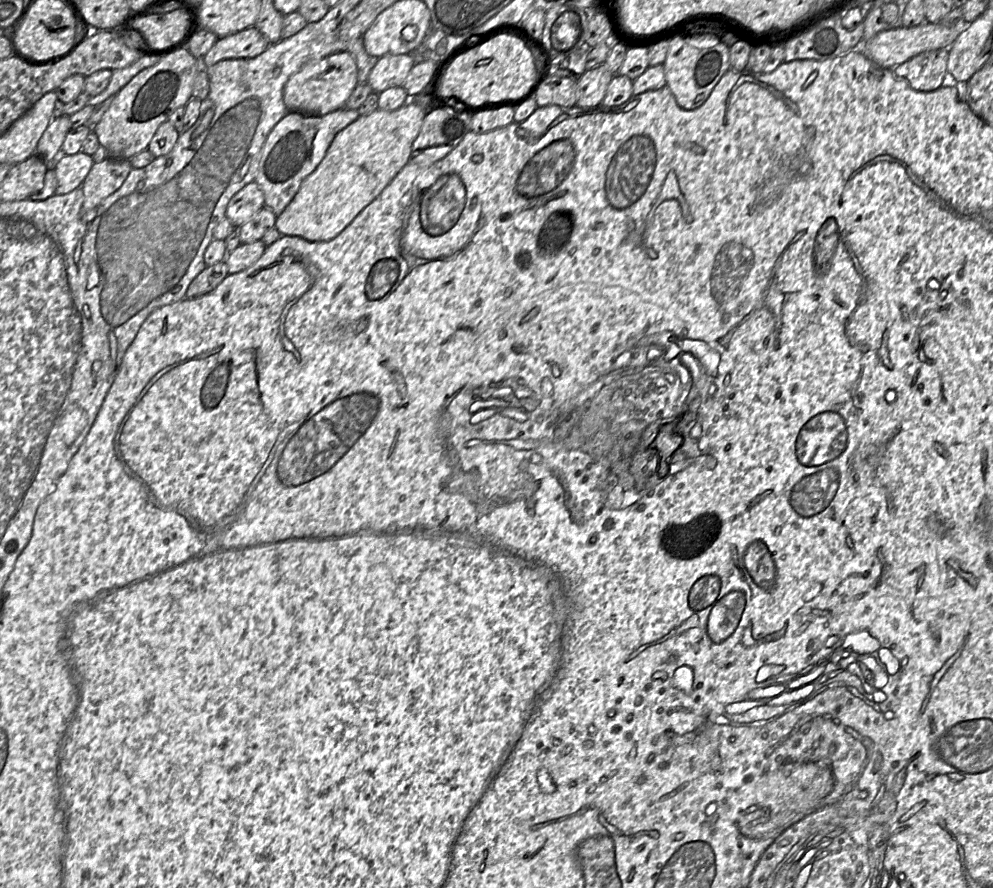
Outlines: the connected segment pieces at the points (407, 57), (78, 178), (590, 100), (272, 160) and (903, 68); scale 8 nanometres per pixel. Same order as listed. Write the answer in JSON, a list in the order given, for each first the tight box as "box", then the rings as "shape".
[{"box":[367,53,414,93],"shape":[[[412,53],[386,54],[378,59],[370,71],[367,83],[376,93],[391,87],[403,86],[414,65]]]},{"box":[54,151,94,194],"shape":[[[83,151],[63,155],[54,168],[57,177],[55,194],[65,194],[81,187],[94,163],[92,156]]]},{"box":[576,65,614,108],"shape":[[[605,65],[586,70],[577,79],[576,105],[581,108],[601,106],[613,76],[614,74]]]},{"box":[254,107,359,216],"shape":[[[345,107],[327,114],[288,111],[269,133],[262,148],[259,170],[254,181],[264,193],[264,206],[273,211],[276,216],[280,215],[298,192],[302,181],[320,164],[336,134],[359,116],[357,110]]]},{"box":[892,48,948,91],"shape":[[[947,48],[926,51],[894,67],[892,71],[916,91],[934,91],[946,82],[948,57]]]}]

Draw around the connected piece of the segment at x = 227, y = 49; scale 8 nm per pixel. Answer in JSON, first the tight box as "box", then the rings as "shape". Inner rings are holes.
{"box":[201,27,270,68],"shape":[[[255,27],[218,38],[201,59],[204,68],[226,59],[249,59],[263,53],[270,46],[268,39]]]}

